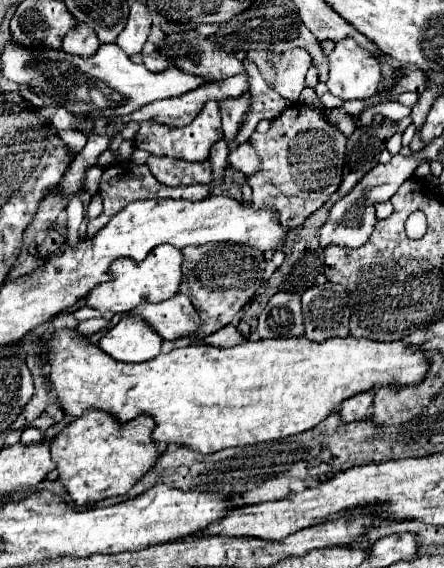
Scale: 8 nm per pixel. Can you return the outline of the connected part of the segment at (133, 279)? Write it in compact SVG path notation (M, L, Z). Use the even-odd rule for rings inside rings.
M157 246L149 258L145 258L143 262L135 262L129 258L121 258L117 262L113 262L111 266L111 280L105 284L95 286L87 300L87 306L99 310L99 312L119 312L119 314L127 314L133 308L137 308L139 304L145 302L163 302L169 300L177 294L179 286L181 286L181 264L183 264L183 252L177 250L175 246Z

